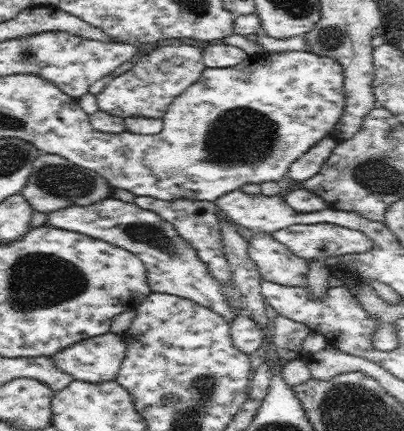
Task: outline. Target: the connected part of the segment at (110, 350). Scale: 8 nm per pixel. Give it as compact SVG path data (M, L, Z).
M109 332L76 343L51 358L74 380L98 384L117 380L125 353L123 335Z

